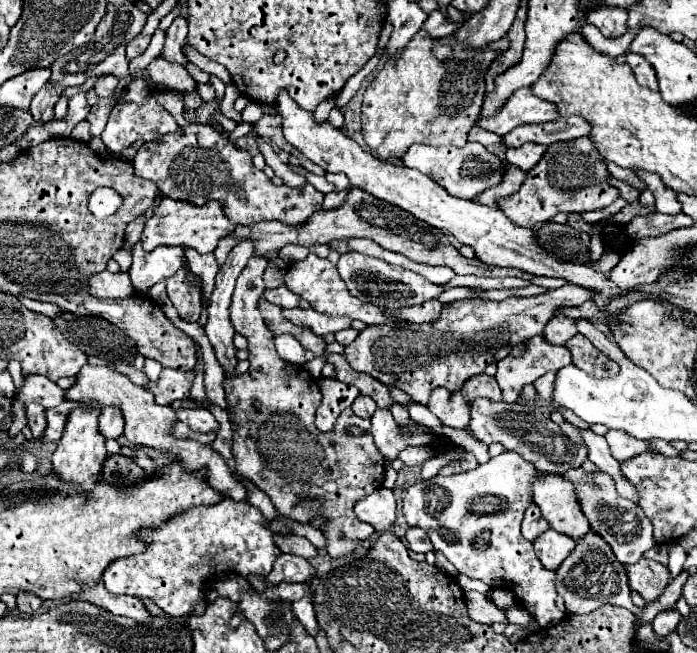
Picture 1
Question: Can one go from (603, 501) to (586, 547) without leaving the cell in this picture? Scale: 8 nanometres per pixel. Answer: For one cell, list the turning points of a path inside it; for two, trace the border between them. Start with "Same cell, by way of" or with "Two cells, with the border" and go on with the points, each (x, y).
Two cells, with the border (591, 528), (595, 529), (608, 542), (609, 548), (612, 548), (617, 560), (625, 566)

